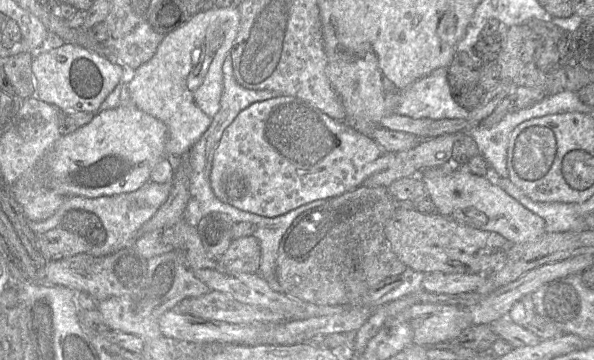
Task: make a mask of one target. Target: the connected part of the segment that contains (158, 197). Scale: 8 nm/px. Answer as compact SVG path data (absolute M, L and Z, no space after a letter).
M148 181L136 191L119 195L86 198L82 196L66 197L63 204L49 218L42 221L28 221L28 227L35 234L42 234L50 229L58 228L64 214L71 209L83 209L96 214L102 222L106 232L106 239L100 245L90 244L87 254L105 256L124 247L134 246L138 239L138 232L142 225L152 218L161 205L167 200L171 191L171 182L155 183Z

